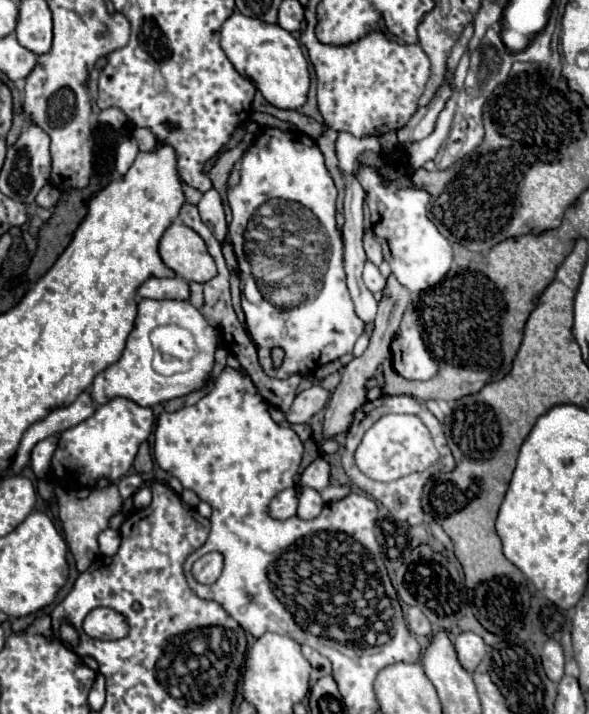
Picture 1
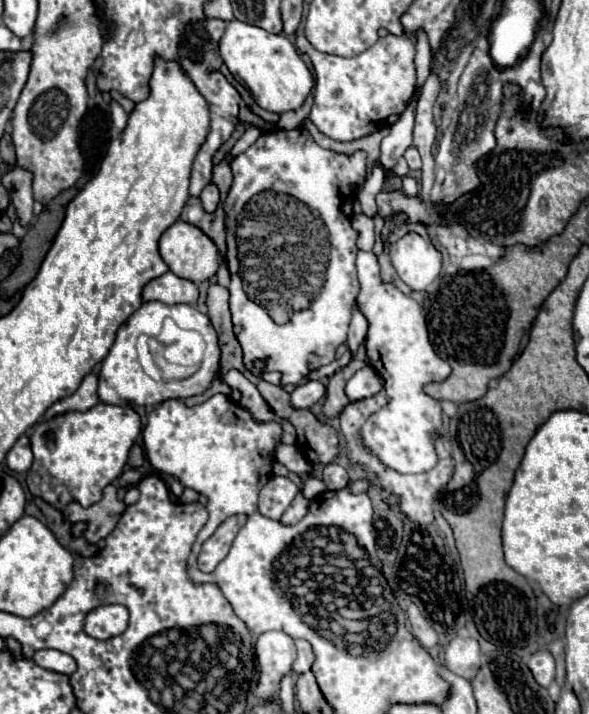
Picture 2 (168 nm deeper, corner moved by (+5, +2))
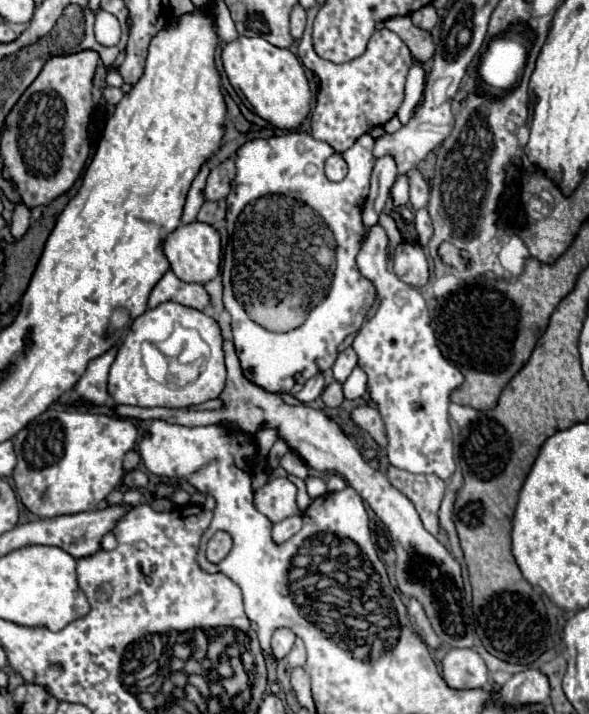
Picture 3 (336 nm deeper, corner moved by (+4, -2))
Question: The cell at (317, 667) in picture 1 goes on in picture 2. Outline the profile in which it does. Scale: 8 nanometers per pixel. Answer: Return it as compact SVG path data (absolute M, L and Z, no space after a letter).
M297 639L295 645L297 645L297 659L293 663L293 671L295 673L311 671L311 667L313 667L313 649L311 649L311 645L303 639Z

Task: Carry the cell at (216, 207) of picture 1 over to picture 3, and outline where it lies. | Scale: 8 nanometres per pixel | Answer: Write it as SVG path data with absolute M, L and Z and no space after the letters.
M226 159L224 163L220 163L218 167L214 167L208 175L208 181L206 181L206 189L204 189L204 195L208 201L220 201L224 199L228 193L230 193L230 183L234 179L234 173L236 173L236 167L234 167L234 159Z

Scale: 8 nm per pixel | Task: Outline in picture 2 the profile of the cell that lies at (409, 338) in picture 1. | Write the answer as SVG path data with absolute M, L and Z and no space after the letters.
M357 253L357 275L360 292L356 301L369 323L365 343L367 355L373 369L385 379L385 393L389 397L389 405L373 413L361 427L361 441L365 441L369 453L377 453L377 459L385 467L407 475L425 473L437 465L431 431L441 429L441 403L427 397L423 385L443 381L449 377L451 367L435 355L429 343L423 307L415 299L406 297L395 285L381 283L375 253Z

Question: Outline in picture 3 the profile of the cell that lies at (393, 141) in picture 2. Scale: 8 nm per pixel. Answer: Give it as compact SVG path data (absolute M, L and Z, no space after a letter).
M380 157L376 161L372 171L372 181L370 181L370 195L362 209L362 219L366 227L372 227L378 223L378 217L384 211L384 205L388 201L388 191L394 185L396 175L398 171L392 157Z

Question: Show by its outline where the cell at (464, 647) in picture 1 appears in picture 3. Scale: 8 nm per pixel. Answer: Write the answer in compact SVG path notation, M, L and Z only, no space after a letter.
M450 649L442 659L442 679L450 689L488 685L488 667L474 649Z

